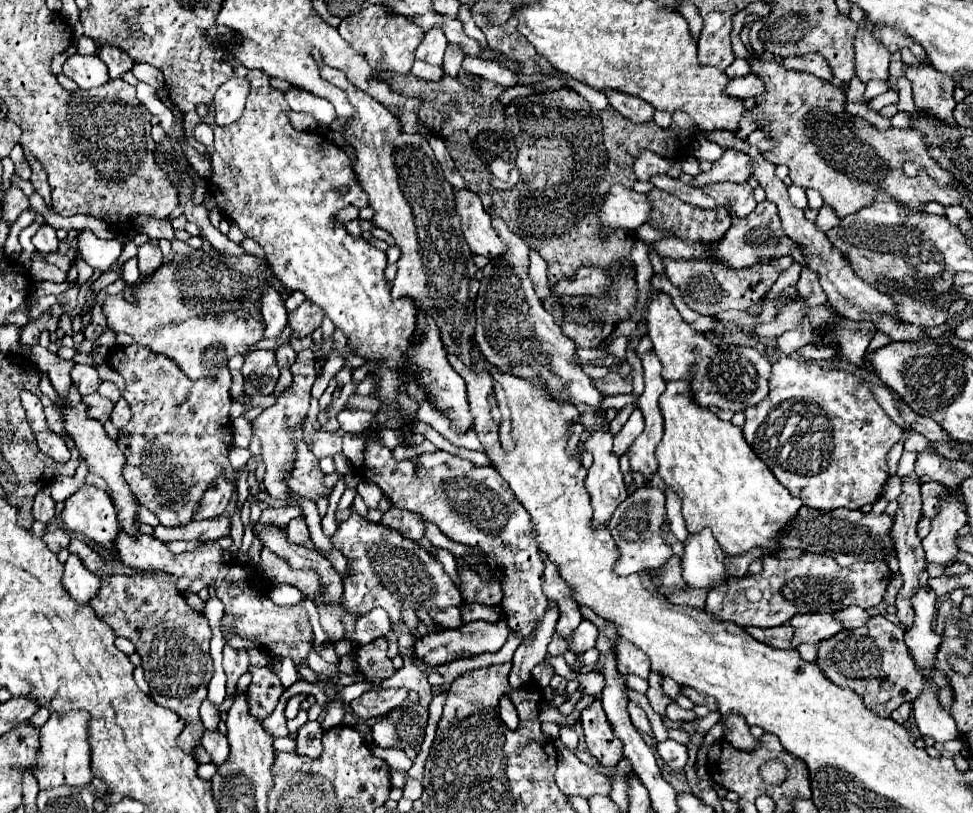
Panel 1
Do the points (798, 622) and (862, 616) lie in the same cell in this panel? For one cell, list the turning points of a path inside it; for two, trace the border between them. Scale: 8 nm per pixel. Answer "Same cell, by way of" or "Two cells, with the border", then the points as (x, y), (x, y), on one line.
Two cells, with the border (836, 613), (836, 617), (840, 619), (844, 629)

